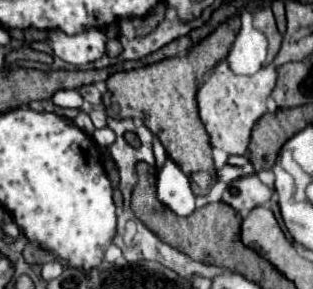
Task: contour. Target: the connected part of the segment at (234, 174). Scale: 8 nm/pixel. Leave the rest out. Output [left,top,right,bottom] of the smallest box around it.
[217,165,243,183]

